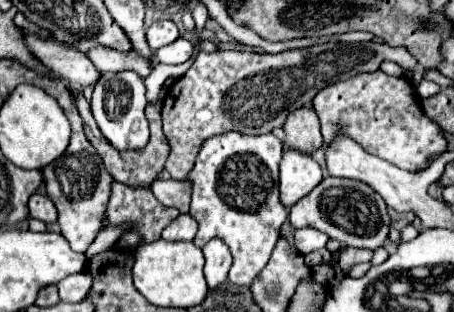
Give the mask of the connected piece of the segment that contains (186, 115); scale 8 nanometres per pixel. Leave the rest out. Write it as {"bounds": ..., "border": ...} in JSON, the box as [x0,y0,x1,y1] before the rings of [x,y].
{"bounds":[162,41,418,181],"border":[[[328,41],[304,49],[288,49],[282,53],[254,51],[200,51],[186,75],[174,81],[164,97],[162,121],[164,135],[170,143],[166,169],[172,179],[182,181],[194,167],[198,149],[208,137],[238,131],[246,135],[270,133],[282,127],[288,113],[310,103],[314,95],[330,83],[346,81],[358,73],[374,73],[384,61],[394,61],[404,69],[414,69],[418,61],[406,49],[390,47],[384,41],[340,43]]]}

